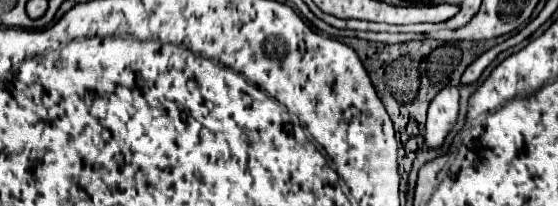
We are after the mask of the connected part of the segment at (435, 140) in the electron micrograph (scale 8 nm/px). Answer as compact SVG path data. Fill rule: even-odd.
M444 87L428 109L428 123L426 123L426 145L438 147L442 145L444 137L452 129L452 125L458 119L458 91L452 91L452 87Z

